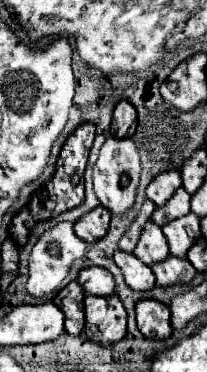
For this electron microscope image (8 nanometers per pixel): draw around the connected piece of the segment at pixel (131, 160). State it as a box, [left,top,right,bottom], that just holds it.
[93,135,141,215]

